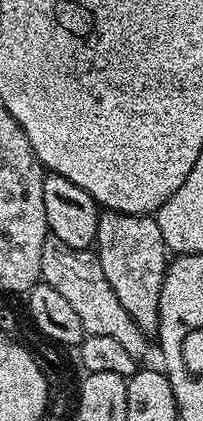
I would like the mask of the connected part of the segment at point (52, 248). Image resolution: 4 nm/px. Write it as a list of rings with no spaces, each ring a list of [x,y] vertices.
[[[49,233],[42,245],[42,265],[40,266],[40,279],[50,285],[50,289],[58,289],[62,297],[78,313],[78,321],[82,321],[82,329],[89,335],[102,337],[115,337],[121,345],[137,361],[143,360],[148,351],[149,336],[134,325],[134,317],[126,313],[122,301],[114,297],[114,289],[110,289],[110,281],[106,281],[106,273],[102,273],[102,265],[96,260],[95,250],[79,251],[70,249],[70,245],[58,241]]]

